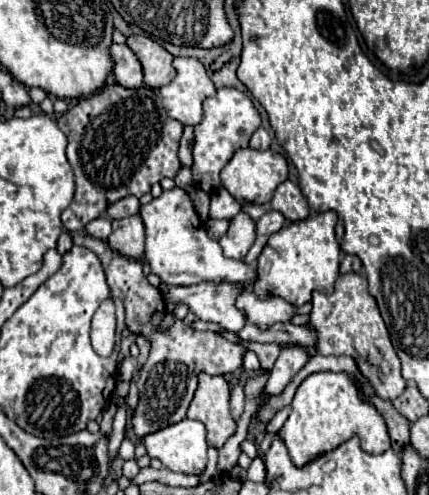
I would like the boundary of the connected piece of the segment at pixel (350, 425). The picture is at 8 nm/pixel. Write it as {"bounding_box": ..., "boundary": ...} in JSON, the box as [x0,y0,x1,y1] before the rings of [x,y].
{"bounding_box":[277,373,391,467],"boundary":[[[345,373],[309,375],[299,385],[291,403],[291,415],[281,427],[281,431],[277,433],[277,437],[281,437],[281,441],[289,449],[289,455],[295,467],[305,467],[307,463],[321,457],[323,453],[337,449],[341,443],[345,443],[353,435],[361,439],[361,447],[367,453],[383,453],[391,449],[389,433],[381,413],[373,405],[363,403],[359,399],[353,381]]]}

